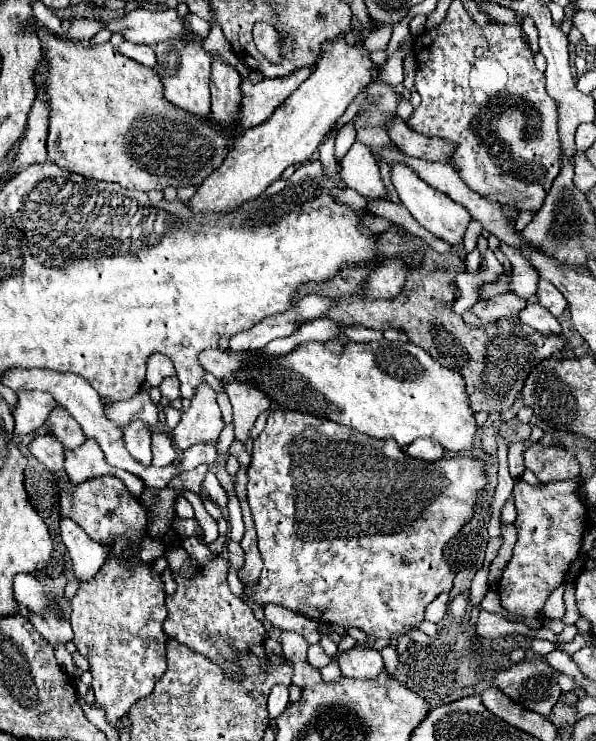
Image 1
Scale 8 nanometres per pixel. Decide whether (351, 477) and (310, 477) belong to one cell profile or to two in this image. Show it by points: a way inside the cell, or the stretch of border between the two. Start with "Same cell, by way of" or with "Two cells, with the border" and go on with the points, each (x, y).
Same cell, by way of (332, 480)

